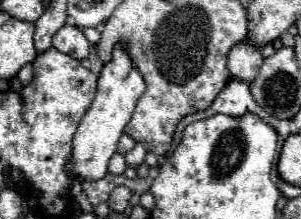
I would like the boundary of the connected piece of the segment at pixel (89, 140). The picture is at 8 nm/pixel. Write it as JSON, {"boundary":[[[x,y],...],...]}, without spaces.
{"boundary":[[[117,42],[113,48],[111,62],[103,64],[99,80],[97,80],[97,94],[91,102],[89,110],[79,122],[79,128],[73,138],[73,160],[67,166],[77,178],[81,180],[99,180],[107,174],[107,162],[117,150],[117,140],[123,134],[127,122],[133,116],[135,104],[145,92],[145,80],[141,72],[133,66],[129,52],[125,50],[123,42]]]}

